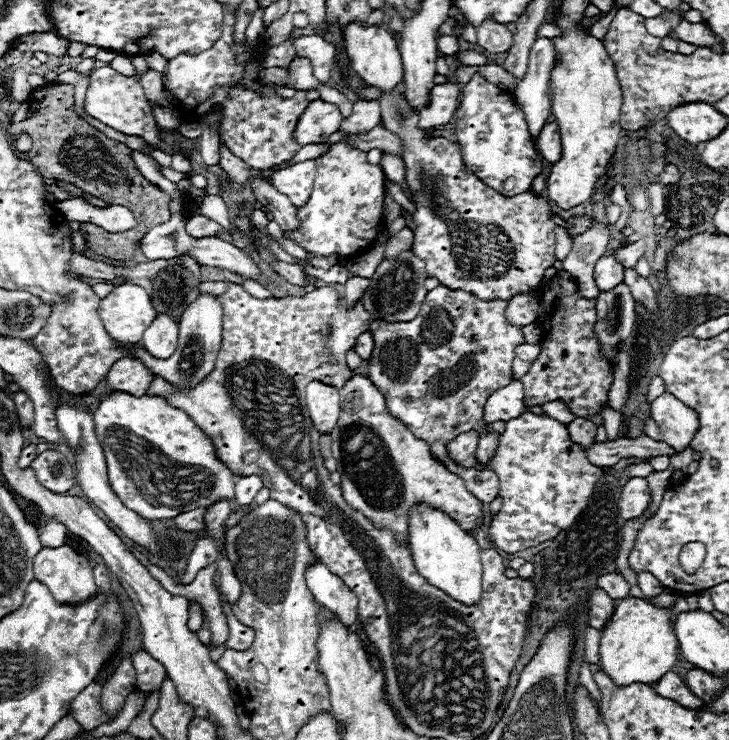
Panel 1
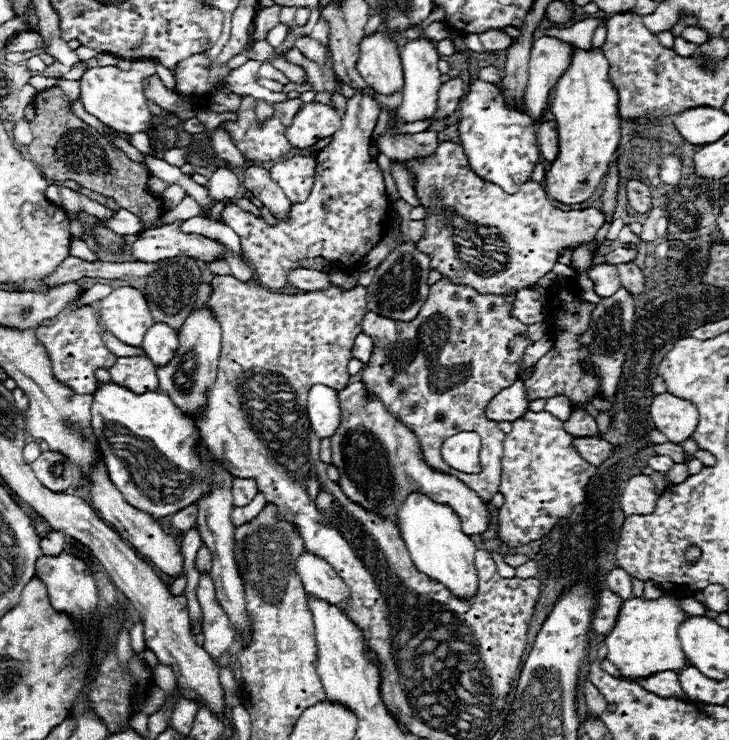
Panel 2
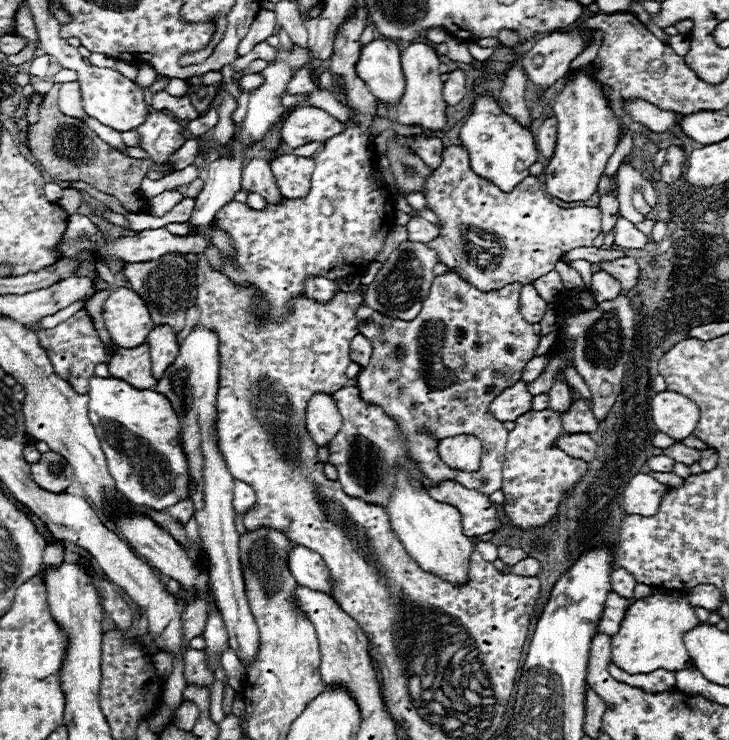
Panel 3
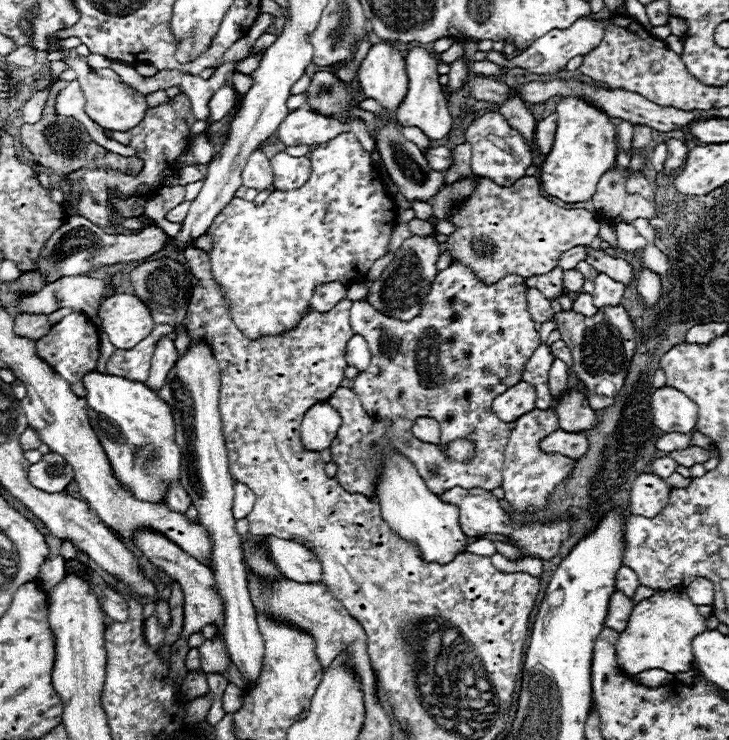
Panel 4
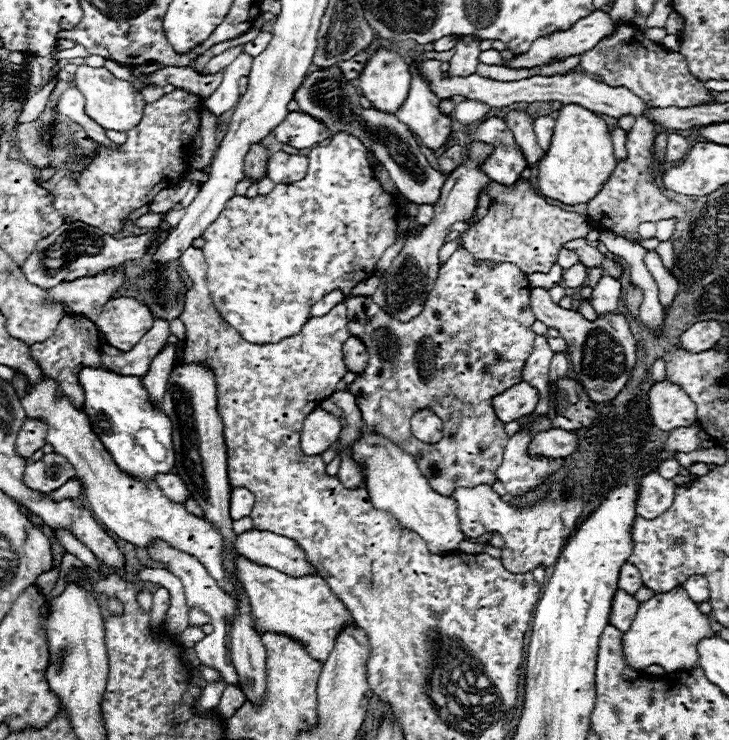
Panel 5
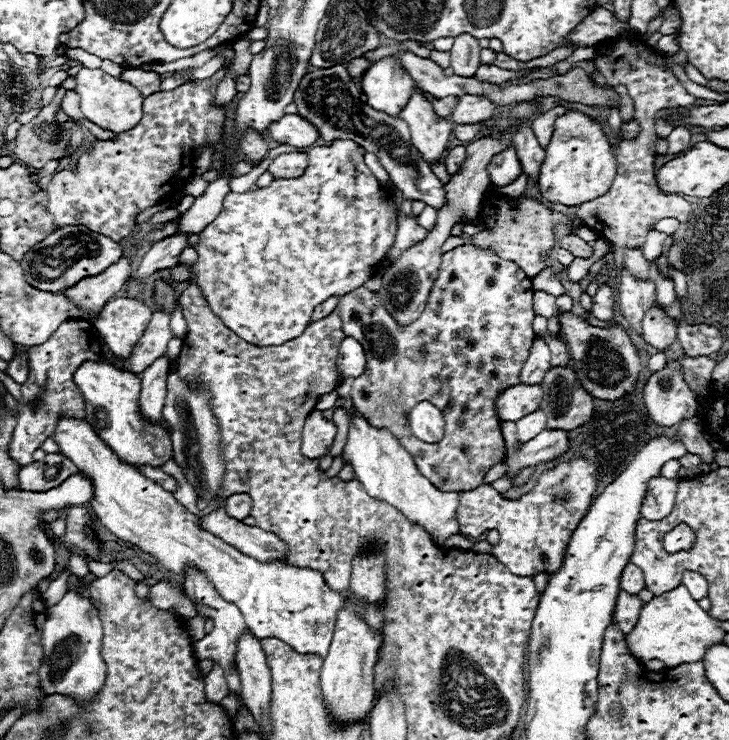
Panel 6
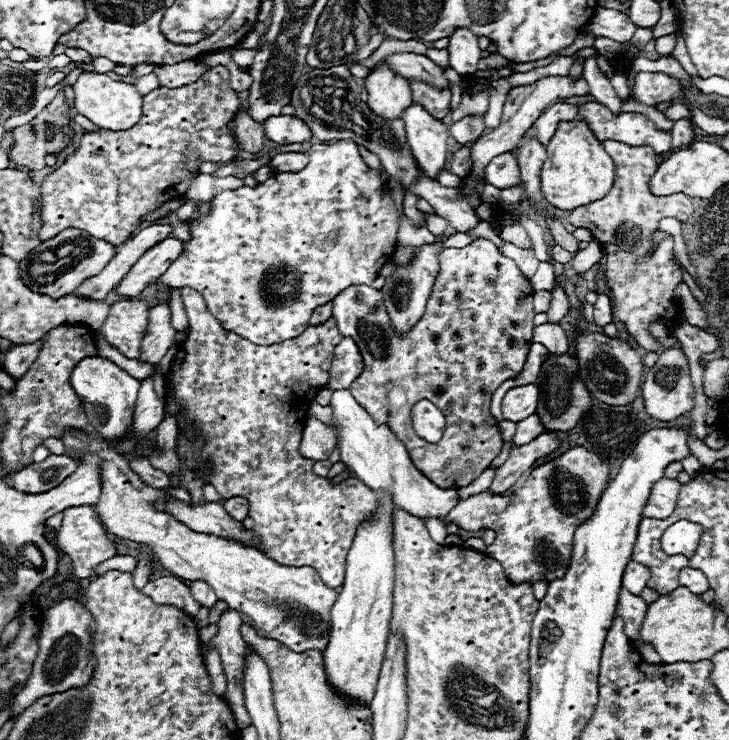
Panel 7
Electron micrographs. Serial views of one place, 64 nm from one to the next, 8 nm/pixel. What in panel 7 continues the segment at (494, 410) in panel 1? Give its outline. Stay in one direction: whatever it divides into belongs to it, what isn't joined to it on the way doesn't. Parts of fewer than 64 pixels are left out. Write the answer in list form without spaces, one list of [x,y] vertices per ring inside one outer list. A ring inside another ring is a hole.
[[[536,384],[516,386],[502,398],[502,416],[510,422],[520,422],[538,410],[540,388]]]

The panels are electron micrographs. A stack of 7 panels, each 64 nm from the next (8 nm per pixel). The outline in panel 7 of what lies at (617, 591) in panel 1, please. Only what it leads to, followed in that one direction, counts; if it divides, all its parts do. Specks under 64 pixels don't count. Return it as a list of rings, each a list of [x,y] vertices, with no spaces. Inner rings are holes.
[[[630,560],[626,566],[626,572],[624,572],[624,578],[622,578],[622,586],[632,594],[640,594],[642,588],[646,588],[648,578],[650,578],[648,568]]]

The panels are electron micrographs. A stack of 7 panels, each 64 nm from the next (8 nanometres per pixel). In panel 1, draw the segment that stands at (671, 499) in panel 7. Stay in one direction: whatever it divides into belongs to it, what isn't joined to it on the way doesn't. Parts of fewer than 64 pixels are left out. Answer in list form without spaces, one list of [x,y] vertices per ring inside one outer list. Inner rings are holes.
[[[632,478],[624,484],[620,492],[620,502],[618,510],[624,520],[640,516],[650,504],[650,488],[646,478]]]

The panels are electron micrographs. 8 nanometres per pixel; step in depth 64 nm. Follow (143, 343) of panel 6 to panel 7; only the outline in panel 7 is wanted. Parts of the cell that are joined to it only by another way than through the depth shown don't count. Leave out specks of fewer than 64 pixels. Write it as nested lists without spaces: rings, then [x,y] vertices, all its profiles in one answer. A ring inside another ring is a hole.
[[[154,306],[150,308],[148,330],[140,344],[140,362],[158,364],[166,350],[176,342],[174,328],[170,320],[170,306]]]

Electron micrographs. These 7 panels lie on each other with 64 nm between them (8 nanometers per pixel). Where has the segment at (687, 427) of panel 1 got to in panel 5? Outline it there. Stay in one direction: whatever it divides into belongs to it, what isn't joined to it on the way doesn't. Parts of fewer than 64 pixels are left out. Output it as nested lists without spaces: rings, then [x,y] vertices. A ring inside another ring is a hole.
[[[668,380],[656,382],[650,388],[648,408],[654,424],[664,432],[692,426],[696,422],[696,404],[680,386],[670,384]]]

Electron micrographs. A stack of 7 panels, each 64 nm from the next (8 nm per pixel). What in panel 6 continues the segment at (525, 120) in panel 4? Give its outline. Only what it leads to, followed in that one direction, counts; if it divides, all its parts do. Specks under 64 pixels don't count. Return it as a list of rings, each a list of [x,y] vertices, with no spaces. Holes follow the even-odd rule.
[[[522,124],[516,132],[514,132],[514,146],[516,146],[516,152],[518,152],[518,158],[520,158],[520,164],[522,164],[522,170],[530,176],[530,178],[538,178],[538,172],[540,172],[540,166],[546,158],[546,152],[544,148],[538,144],[534,132],[532,132],[532,126],[530,124]]]

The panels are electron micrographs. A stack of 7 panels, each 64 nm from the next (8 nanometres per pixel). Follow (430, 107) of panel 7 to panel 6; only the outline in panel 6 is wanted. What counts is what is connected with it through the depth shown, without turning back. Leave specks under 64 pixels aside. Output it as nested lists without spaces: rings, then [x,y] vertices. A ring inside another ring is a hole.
[[[426,94],[428,96],[428,100],[432,102],[432,106],[434,106],[434,112],[436,114],[440,114],[440,116],[450,116],[452,114],[452,110],[454,110],[454,102],[456,102],[456,98],[432,98],[430,94]]]

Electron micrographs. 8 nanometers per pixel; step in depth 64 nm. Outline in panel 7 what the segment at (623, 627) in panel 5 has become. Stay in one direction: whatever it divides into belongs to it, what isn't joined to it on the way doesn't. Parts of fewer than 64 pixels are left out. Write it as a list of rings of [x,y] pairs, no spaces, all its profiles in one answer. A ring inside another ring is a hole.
[[[620,588],[616,616],[622,618],[622,622],[624,622],[624,634],[628,638],[636,638],[636,634],[638,634],[638,630],[642,626],[646,608],[648,608],[648,604],[644,602],[644,598],[640,598],[640,596]]]

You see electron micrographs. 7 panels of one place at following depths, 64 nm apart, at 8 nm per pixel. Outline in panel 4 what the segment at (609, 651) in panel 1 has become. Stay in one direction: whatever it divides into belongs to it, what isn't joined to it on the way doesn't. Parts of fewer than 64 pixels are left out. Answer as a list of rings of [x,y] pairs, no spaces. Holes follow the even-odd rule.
[[[682,588],[656,592],[654,596],[634,604],[626,630],[620,632],[616,642],[616,662],[628,674],[640,674],[644,670],[660,668],[670,674],[688,672],[694,668],[694,654],[690,640],[706,630],[706,620],[698,614],[698,608],[690,602]]]

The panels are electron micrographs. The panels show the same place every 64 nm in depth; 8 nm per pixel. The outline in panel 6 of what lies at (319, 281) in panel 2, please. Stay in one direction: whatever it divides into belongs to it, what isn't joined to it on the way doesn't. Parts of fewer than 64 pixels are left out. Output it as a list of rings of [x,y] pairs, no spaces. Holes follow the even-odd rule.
[[[332,296],[332,298],[326,298],[320,306],[316,306],[316,310],[312,312],[312,320],[320,320],[320,318],[324,318],[324,316],[328,316],[334,308],[336,308],[336,304],[338,304],[338,296]]]

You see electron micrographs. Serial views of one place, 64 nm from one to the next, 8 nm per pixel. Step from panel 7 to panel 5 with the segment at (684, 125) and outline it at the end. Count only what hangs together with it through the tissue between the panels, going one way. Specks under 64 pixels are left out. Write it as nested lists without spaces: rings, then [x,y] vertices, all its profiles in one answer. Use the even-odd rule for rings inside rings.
[[[670,134],[668,136],[668,150],[666,150],[666,160],[668,162],[678,162],[684,158],[684,154],[688,154],[690,144],[684,136],[680,134]]]

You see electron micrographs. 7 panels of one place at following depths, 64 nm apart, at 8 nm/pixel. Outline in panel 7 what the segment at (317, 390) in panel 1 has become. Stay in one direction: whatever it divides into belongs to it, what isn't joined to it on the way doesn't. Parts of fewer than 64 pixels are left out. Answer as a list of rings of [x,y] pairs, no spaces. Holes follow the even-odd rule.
[[[310,416],[304,422],[300,454],[310,460],[328,460],[332,448],[336,444],[336,430],[318,418]]]

